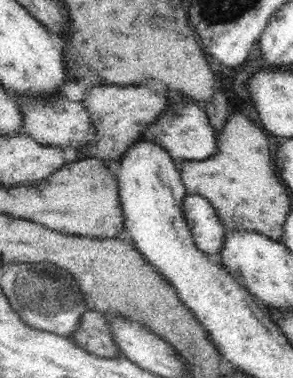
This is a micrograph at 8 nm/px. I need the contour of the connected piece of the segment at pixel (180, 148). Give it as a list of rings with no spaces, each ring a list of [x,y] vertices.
[[[181,94],[172,95],[167,101],[167,109],[163,111],[163,119],[157,119],[157,129],[149,132],[151,140],[161,142],[175,161],[185,159],[203,160],[217,153],[219,147],[218,129],[215,129],[205,106],[199,101],[191,100]]]

